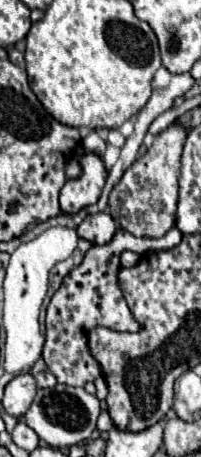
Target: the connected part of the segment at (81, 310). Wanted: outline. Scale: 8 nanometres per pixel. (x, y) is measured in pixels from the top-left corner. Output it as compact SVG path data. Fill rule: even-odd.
M174 226L162 238L136 238L130 232L118 228L114 238L104 246L92 246L82 264L76 266L64 280L62 286L52 296L46 308L46 344L42 358L48 370L56 376L58 384L68 386L84 386L86 382L94 382L102 372L98 362L90 356L86 348L86 336L94 326L108 326L114 330L130 330L138 332L140 324L126 306L126 300L118 288L118 268L120 268L120 254L124 250L142 254L154 250L168 250L174 248L182 240L182 232Z

